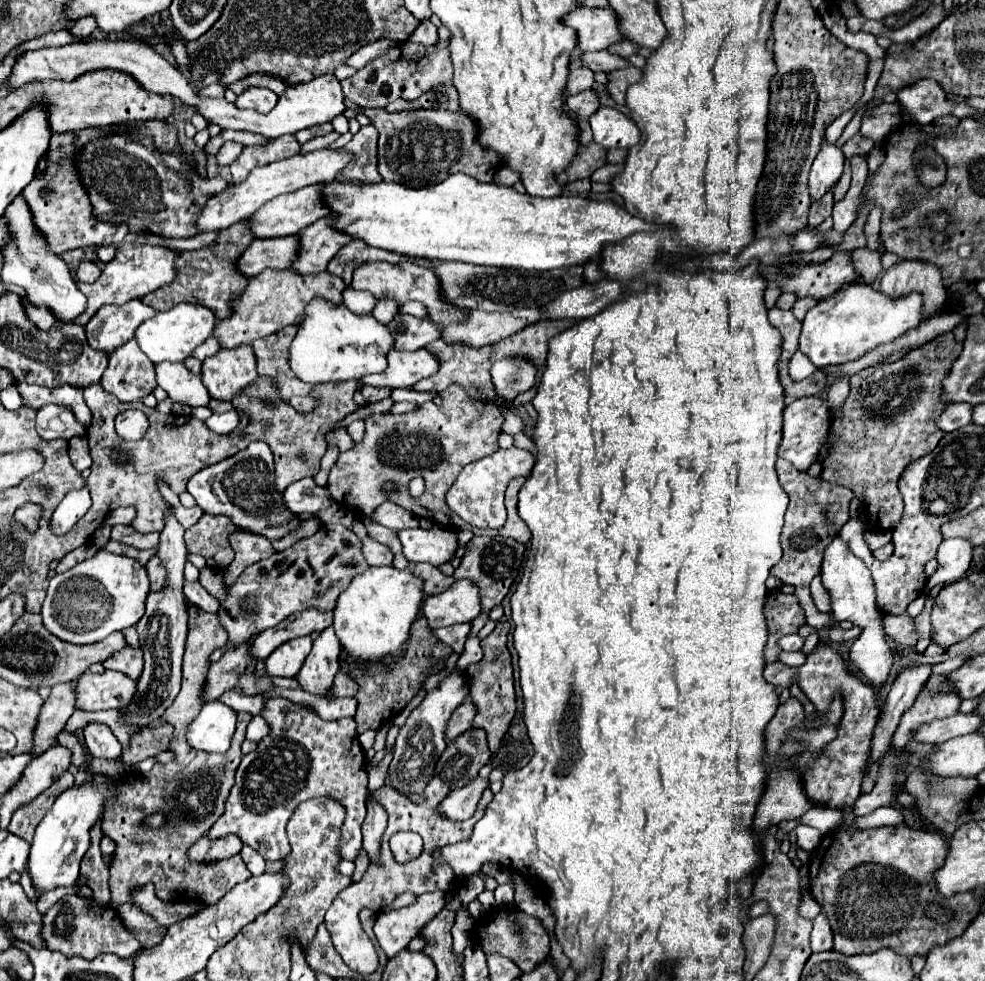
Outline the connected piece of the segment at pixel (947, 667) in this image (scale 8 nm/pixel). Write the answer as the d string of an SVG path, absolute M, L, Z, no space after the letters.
M953 658L953 660L947 660L947 662L941 662L941 664L935 664L933 666L933 674L951 674L957 666L962 666L965 660L963 658Z

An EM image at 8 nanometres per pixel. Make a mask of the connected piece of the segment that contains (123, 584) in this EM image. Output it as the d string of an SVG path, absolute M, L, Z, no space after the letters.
M99 550L93 558L79 562L71 570L63 574L55 574L47 588L47 598L43 602L43 624L53 634L59 636L59 640L69 644L93 644L103 640L115 630L123 630L129 626L135 626L139 618L145 612L145 598L149 594L149 578L145 568L127 556L117 556L107 550Z

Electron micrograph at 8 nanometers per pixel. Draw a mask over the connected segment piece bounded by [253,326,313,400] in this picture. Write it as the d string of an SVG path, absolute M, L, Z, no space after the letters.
M289 326L283 328L281 332L275 332L263 340L253 342L255 356L257 356L257 372L277 382L283 400L289 400L291 396L309 396L309 392L313 390L311 384L297 380L287 364L289 344L293 342L295 332L297 326Z

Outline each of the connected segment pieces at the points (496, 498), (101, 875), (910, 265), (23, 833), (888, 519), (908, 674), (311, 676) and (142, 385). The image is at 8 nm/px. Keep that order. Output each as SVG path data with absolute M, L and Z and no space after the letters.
M507 448L507 450L497 450L491 456L485 456L477 462L467 464L453 486L447 492L447 504L449 508L461 516L467 524L477 526L477 528L491 528L499 530L507 520L507 510L504 504L505 491L511 478L517 476L529 476L533 468L533 454L521 448Z
M101 818L91 826L89 836L91 836L91 846L81 860L81 876L87 878L87 886L93 890L93 898L99 904L109 904L109 886L107 886L109 868L103 864L101 850L99 850L99 842L103 838Z
M907 260L883 272L879 290L891 298L921 292L925 304L925 318L931 318L945 302L947 290L941 282L941 272L931 262Z
M65 772L59 780L53 782L53 786L49 786L45 792L41 792L41 796L37 796L33 802L21 806L13 818L11 818L11 824L9 824L9 832L23 838L25 842L31 844L33 840L33 832L37 828L37 824L43 820L43 816L47 814L47 810L53 806L53 800L65 792L73 788L73 774Z
M945 334L937 338L937 344L927 342L919 350L909 352L905 358L893 362L893 364L879 364L865 368L851 376L851 396L845 404L843 418L833 422L833 446L831 454L821 462L821 478L829 480L833 484L845 486L855 492L855 496L863 494L863 512L867 514L867 526L871 532L885 532L893 530L903 514L903 500L897 488L901 472L907 468L909 462L929 454L945 436L937 426L937 416L947 408L941 404L941 380L947 378L951 364L961 354L961 342L957 340L945 340Z
M919 666L919 668L905 668L895 684L891 686L891 692L883 704L883 710L879 714L879 722L873 730L873 738L871 738L871 760L869 766L877 764L885 752L891 746L893 734L899 726L901 716L907 712L909 704L913 704L921 692L921 688L925 686L925 682L931 676L931 666Z
M329 626L313 642L313 650L307 656L303 668L299 670L297 674L299 686L315 696L325 696L333 684L333 676L339 672L337 666L339 652L341 644L333 632L333 626Z
M129 340L109 354L109 366L99 384L121 402L141 400L157 386L155 364L139 350L135 340Z

